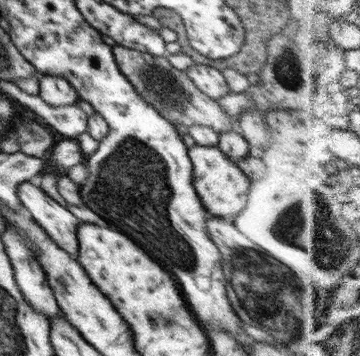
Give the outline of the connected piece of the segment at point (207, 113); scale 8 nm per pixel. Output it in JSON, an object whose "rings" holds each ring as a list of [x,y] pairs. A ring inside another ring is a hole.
{"rings":[[[119,45],[112,47],[111,51],[122,74],[133,84],[142,98],[161,114],[166,114],[172,118],[176,126],[185,126],[188,129],[193,125],[211,127],[219,134],[237,130],[236,125],[229,119],[230,115],[223,111],[218,100],[205,95],[193,83],[185,70],[171,66],[167,60],[167,55],[155,57]]]}

